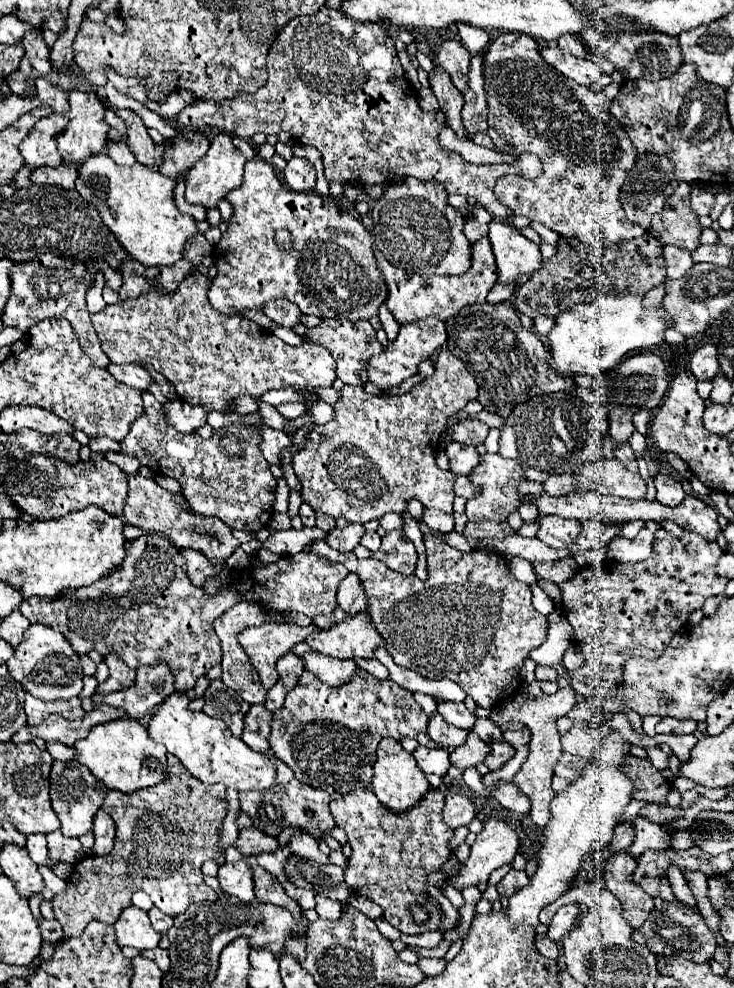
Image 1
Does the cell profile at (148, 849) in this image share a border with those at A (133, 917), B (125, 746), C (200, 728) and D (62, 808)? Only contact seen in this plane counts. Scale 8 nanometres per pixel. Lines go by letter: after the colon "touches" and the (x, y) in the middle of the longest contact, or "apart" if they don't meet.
A: touches (120, 912)
B: touches (148, 786)
C: touches (193, 774)
D: touches (104, 798)

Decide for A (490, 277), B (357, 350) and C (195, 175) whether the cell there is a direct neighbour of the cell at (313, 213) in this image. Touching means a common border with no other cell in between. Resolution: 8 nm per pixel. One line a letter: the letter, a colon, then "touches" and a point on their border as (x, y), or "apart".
A: touches (381, 275)
B: touches (346, 319)
C: touches (241, 183)

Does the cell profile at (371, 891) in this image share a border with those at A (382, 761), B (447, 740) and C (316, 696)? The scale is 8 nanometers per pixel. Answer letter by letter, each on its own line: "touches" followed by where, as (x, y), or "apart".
A: touches (394, 810)
B: apart
C: touches (349, 792)

